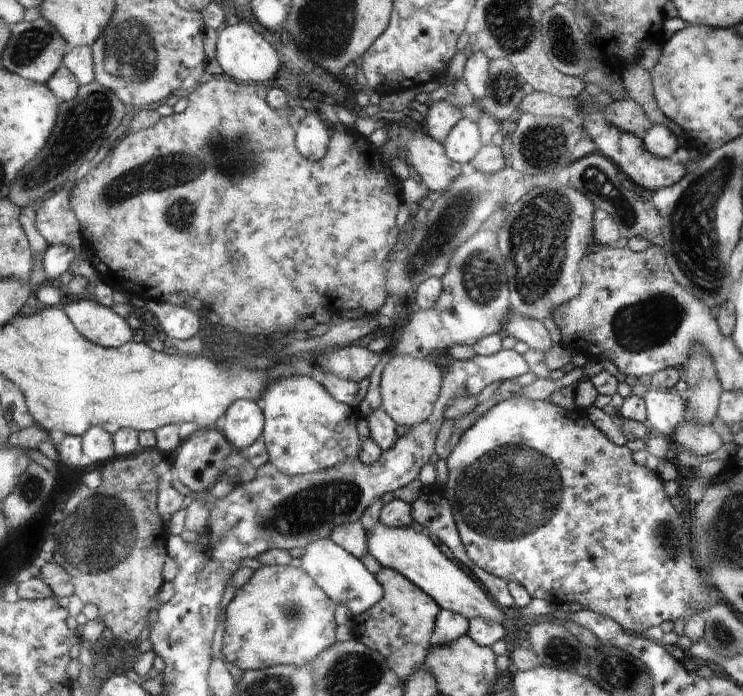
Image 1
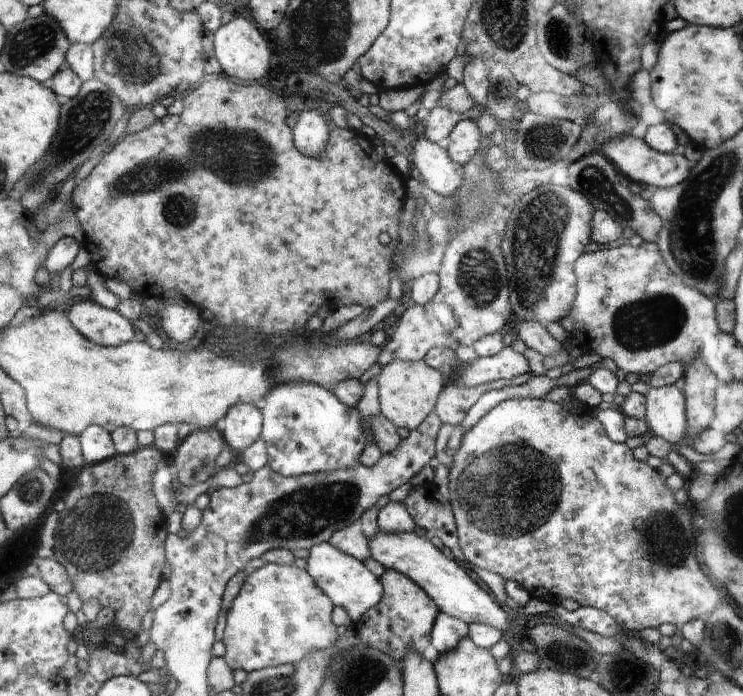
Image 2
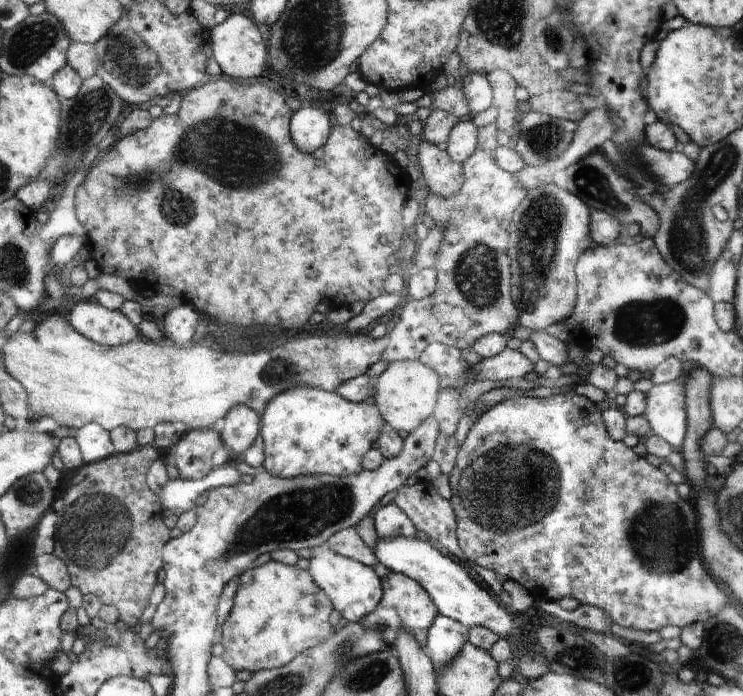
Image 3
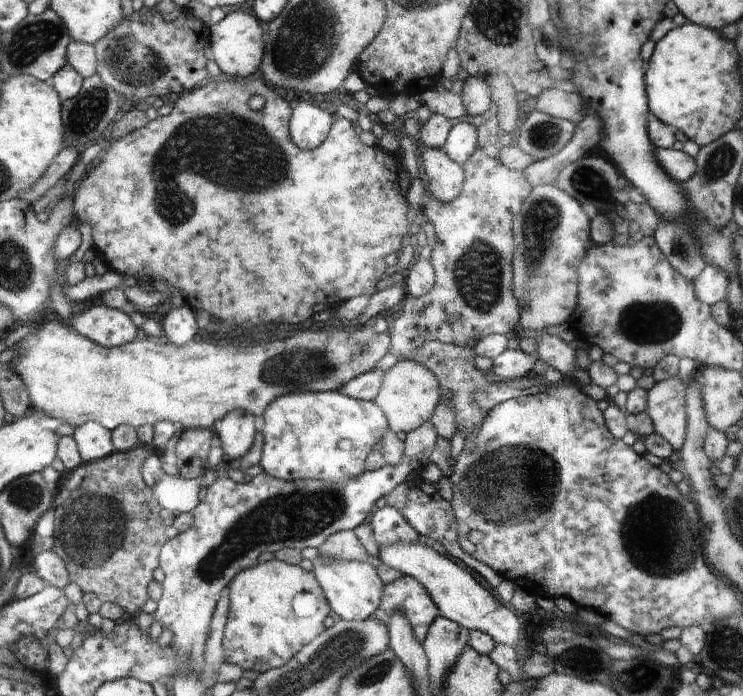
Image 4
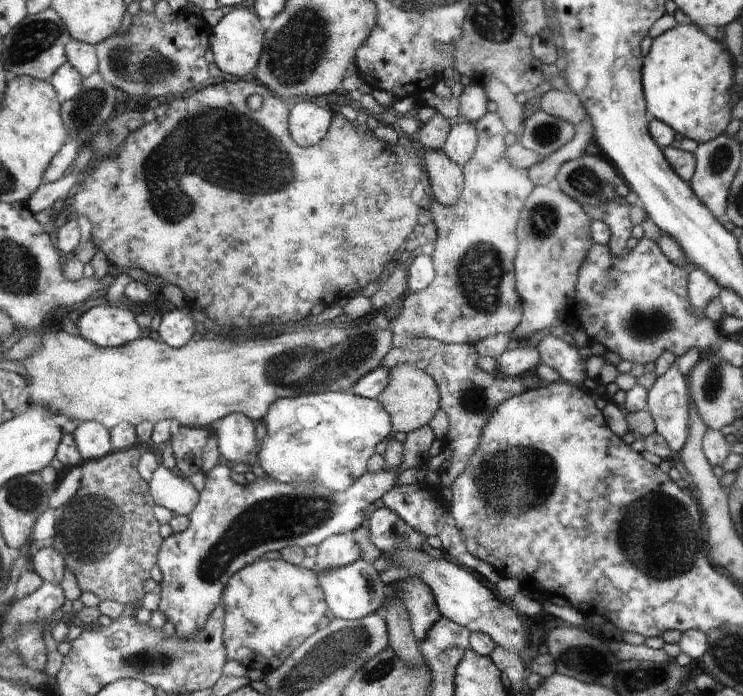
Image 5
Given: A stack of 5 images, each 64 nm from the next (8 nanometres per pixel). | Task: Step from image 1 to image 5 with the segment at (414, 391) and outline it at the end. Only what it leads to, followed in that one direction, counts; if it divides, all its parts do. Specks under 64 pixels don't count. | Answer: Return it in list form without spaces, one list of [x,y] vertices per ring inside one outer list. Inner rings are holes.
[[[399,364],[389,370],[388,384],[377,398],[393,420],[394,432],[404,432],[407,435],[429,424],[430,419],[441,409],[440,400],[440,387],[433,376],[423,368],[409,364]]]

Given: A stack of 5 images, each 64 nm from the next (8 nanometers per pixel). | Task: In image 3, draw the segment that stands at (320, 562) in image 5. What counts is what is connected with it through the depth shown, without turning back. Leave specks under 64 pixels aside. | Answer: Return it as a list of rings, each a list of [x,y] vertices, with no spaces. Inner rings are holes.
[[[350,527],[336,532],[327,542],[335,553],[358,560],[366,566],[376,565],[377,558],[374,556],[373,550],[364,544],[362,537],[358,534],[357,527]]]

